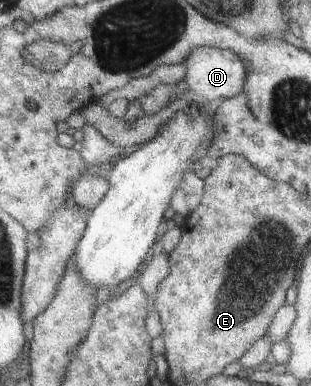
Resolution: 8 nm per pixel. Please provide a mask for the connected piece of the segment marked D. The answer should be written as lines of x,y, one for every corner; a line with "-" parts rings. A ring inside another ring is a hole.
200,47
187,56
187,75
185,82
188,90
199,94
201,100
231,99
245,91
247,65
235,52
218,47

